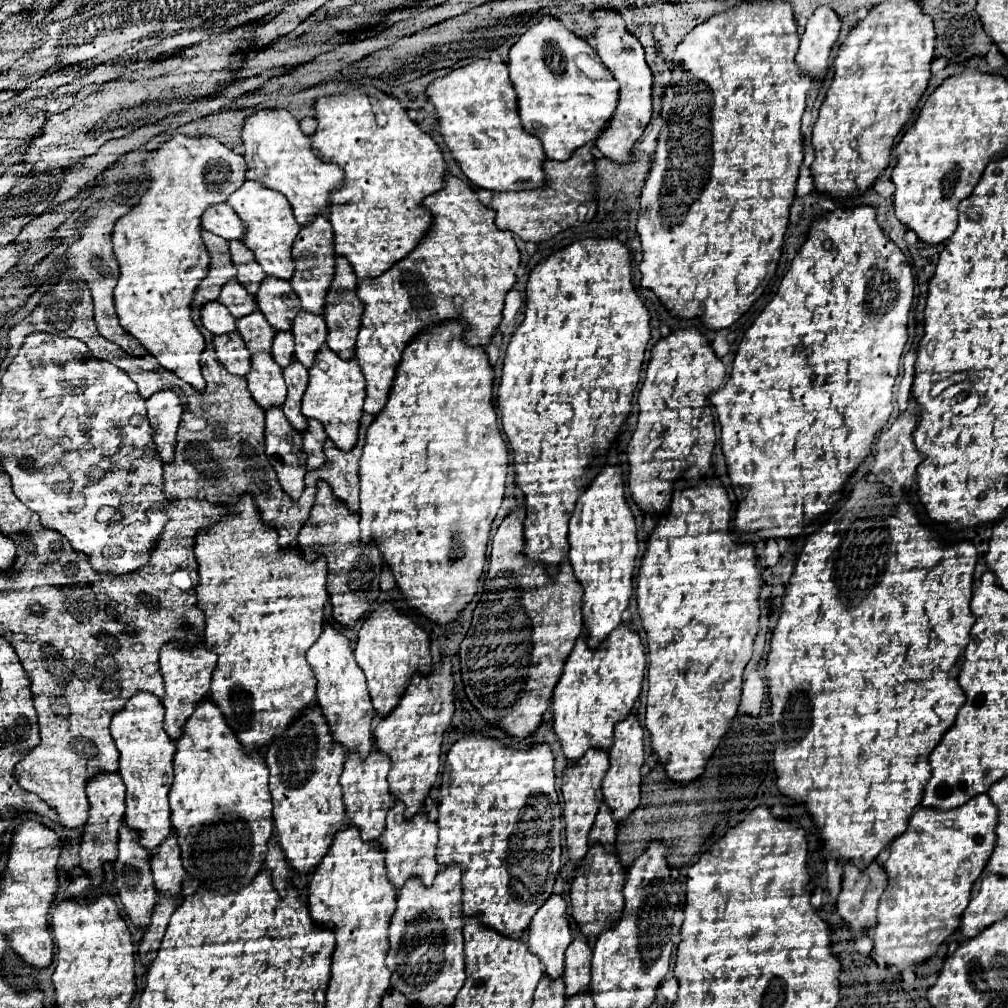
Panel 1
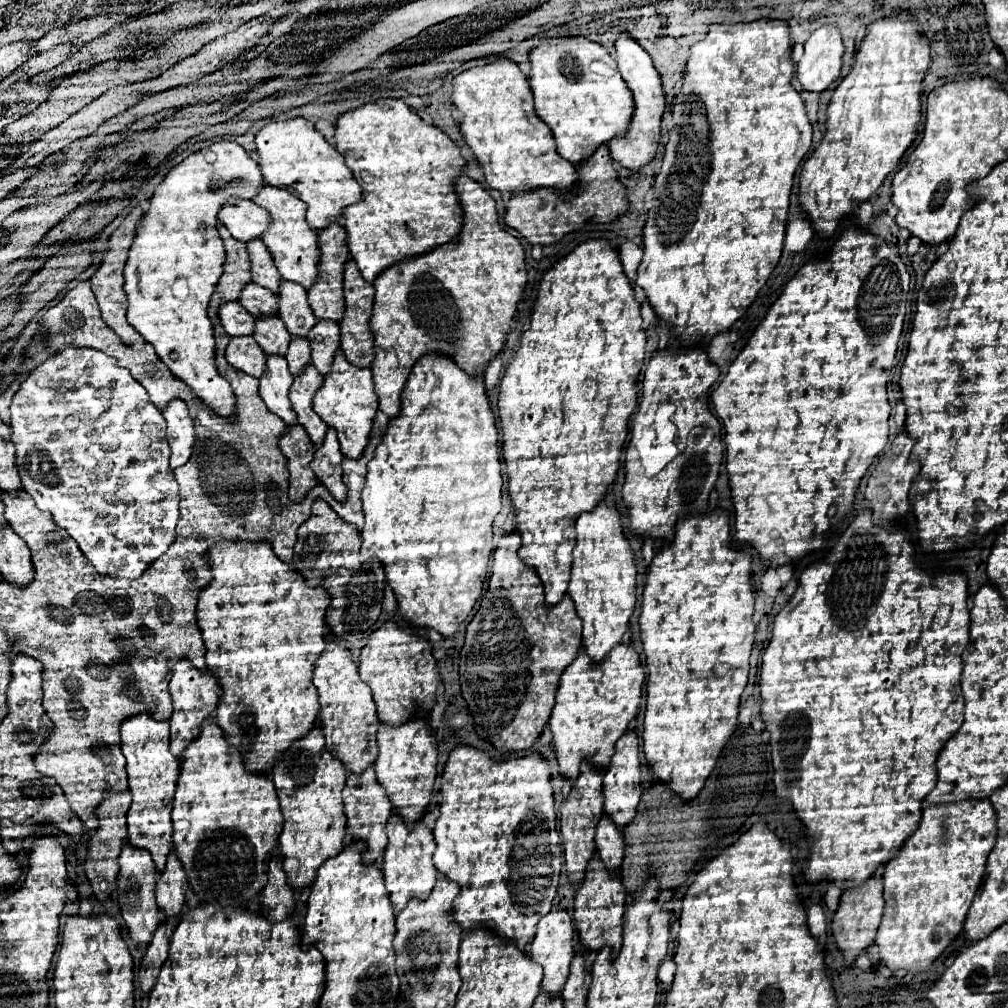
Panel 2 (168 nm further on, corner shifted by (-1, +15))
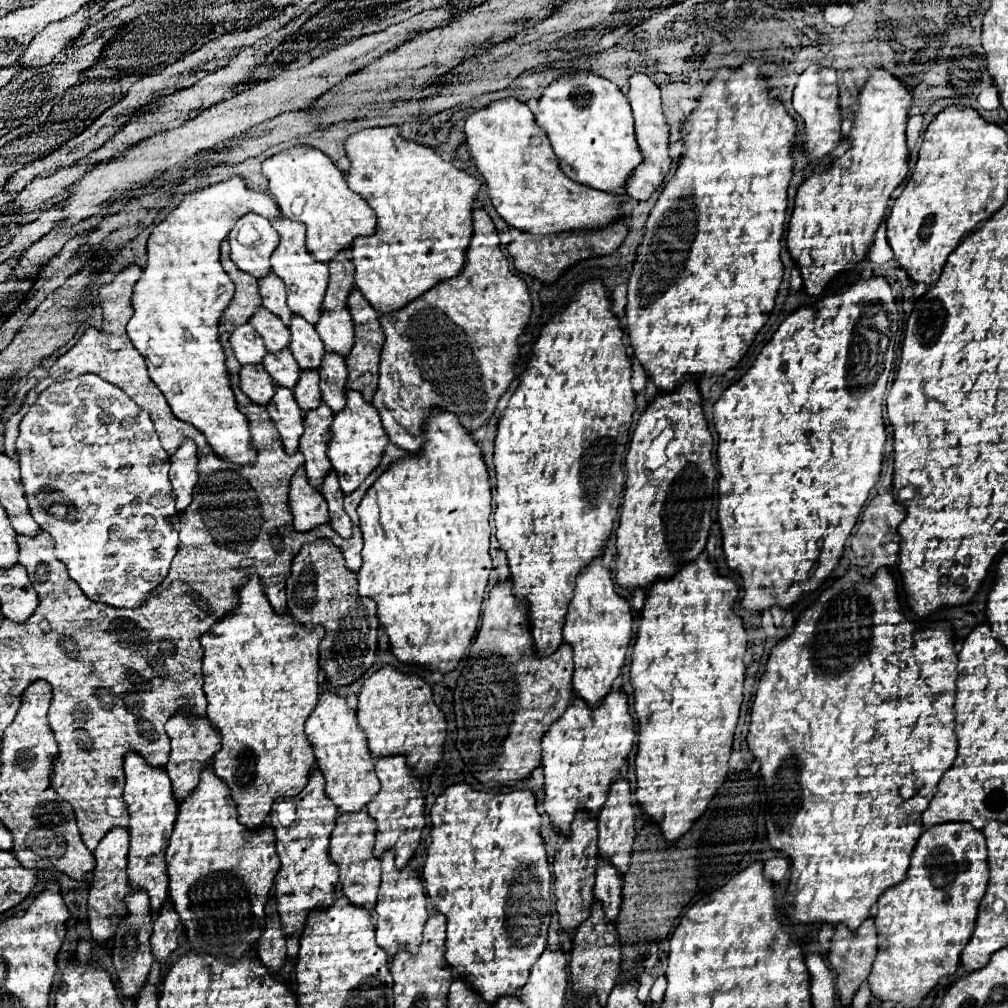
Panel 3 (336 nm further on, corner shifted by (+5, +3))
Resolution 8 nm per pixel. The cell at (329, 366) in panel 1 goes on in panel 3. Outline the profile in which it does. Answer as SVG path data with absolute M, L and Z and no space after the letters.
M347 389L345 401L347 401L345 407L341 411L333 413L333 421L329 427L327 455L331 459L333 469L337 471L343 493L351 493L379 465L383 449L389 443L389 437L381 427L381 419L379 419L377 409L371 403L367 403L359 391Z

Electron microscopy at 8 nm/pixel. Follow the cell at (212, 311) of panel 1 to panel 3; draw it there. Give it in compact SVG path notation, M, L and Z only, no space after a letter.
M239 325L231 337L229 337L229 345L235 351L235 357L241 365L255 365L261 363L263 353L267 353L263 339L255 333L255 329L251 329L251 325Z

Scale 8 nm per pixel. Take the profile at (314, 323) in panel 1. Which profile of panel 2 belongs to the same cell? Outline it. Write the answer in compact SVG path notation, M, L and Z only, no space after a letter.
M321 319L311 331L309 331L309 343L311 343L311 361L315 369L325 377L329 373L329 365L333 363L333 353L339 349L339 325L335 321Z

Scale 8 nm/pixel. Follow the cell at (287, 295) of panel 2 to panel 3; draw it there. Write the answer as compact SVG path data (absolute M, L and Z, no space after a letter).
M293 313L289 333L291 333L289 349L293 351L295 361L303 369L317 369L319 361L325 353L325 347L323 347L323 341L319 339L319 335L315 333L315 327L309 321L305 321L303 317L299 317L297 313Z

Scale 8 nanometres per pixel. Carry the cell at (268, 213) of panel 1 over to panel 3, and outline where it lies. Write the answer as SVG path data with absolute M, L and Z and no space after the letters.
M275 217L275 219L271 219L271 225L275 227L275 231L281 237L277 249L271 253L271 269L273 269L273 273L277 273L283 279L283 283L287 287L287 305L293 313L299 313L309 323L315 323L315 319L319 319L321 301L323 301L327 281L329 281L327 263L315 261L311 257L311 253L307 251L307 247L305 247L305 225L303 223L291 221L287 217Z

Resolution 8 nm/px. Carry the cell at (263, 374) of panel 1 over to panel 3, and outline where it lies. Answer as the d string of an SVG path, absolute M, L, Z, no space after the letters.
M277 387L273 399L267 403L267 413L275 423L277 431L281 433L283 447L287 449L287 453L293 453L303 433L303 411L299 409L299 405L295 405L291 389Z

